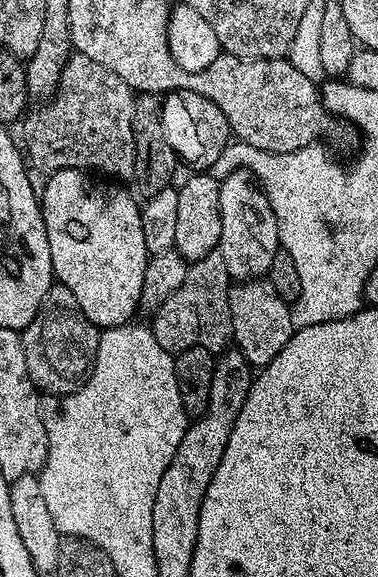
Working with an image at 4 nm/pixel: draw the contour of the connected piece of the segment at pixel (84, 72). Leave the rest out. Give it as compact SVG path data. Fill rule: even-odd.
M71 54L53 97L35 106L38 108L21 120L21 142L29 166L45 173L74 167L87 173L103 171L106 175L115 175L118 181L133 180L138 156L132 129L135 98L134 88L116 77L112 69L104 69L104 65L92 61L92 57Z

